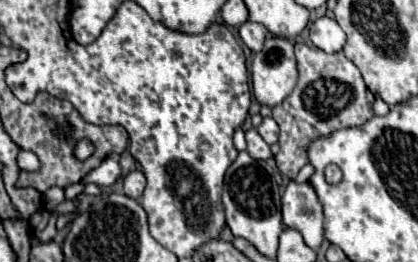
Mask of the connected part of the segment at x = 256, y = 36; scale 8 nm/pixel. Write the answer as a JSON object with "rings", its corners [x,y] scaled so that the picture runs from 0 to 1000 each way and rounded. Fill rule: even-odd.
{"rings":[[[598,76],[574,99],[574,145],[584,153],[584,168],[589,168],[603,198],[627,191],[627,168],[632,168],[632,153],[636,153],[636,130],[641,130],[636,99],[612,92],[612,84],[598,84]]]}

